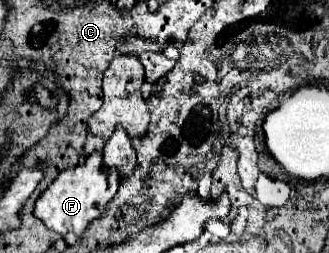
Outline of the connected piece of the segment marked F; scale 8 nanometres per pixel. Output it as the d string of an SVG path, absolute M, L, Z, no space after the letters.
M94 151L92 155L86 155L84 161L74 169L64 169L58 173L54 183L38 197L34 215L52 231L66 235L68 231L74 231L76 235L82 235L90 221L98 219L104 213L104 207L114 199L118 191L120 175L112 171L112 175L102 165L102 153Z

